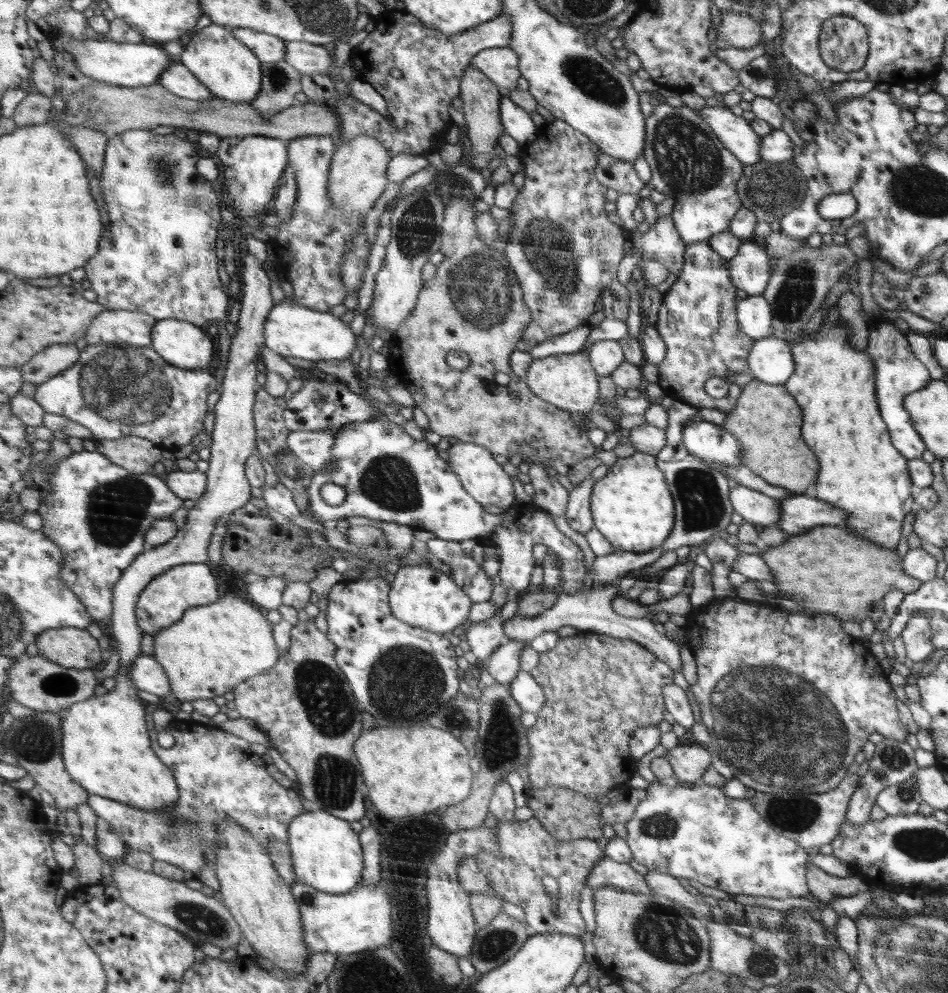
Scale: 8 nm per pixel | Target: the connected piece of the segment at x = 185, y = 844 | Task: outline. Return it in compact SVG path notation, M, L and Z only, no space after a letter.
M193 719L174 720L165 730L176 738L174 746L170 748L160 746L158 730L153 727L152 740L156 744L155 752L159 754L160 759L168 764L172 772L175 772L180 792L182 792L178 805L166 807L162 811L160 809L150 811L150 809L134 807L134 805L100 795L91 795L89 801L97 814L109 820L132 849L149 852L157 860L175 863L180 868L184 868L192 877L196 877L206 868L210 860L215 862L218 856L218 848L220 848L218 824L222 824L224 820L236 822L242 828L246 828L264 848L268 847L268 842L288 843L290 824L305 811L301 802L302 795L295 786L286 788L274 782L274 778L270 778L266 772L264 760L258 754L250 752L248 741L237 734L222 730L220 726L202 725Z

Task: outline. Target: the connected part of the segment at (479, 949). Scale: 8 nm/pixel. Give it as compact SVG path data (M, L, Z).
M501 912L492 923L480 928L467 960L474 964L478 972L487 973L502 966L530 938L528 928L524 920Z

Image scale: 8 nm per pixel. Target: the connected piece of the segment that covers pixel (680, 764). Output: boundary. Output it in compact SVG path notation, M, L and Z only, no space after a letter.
M698 744L680 746L670 749L664 757L673 769L675 778L684 782L696 782L710 766L710 752Z

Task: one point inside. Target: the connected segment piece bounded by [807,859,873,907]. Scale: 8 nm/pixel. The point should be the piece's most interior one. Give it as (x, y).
(824, 887)

